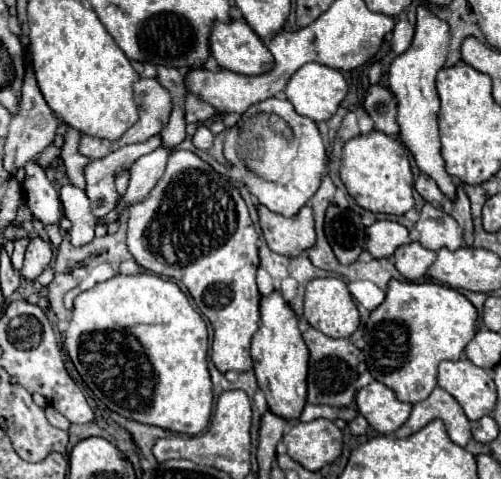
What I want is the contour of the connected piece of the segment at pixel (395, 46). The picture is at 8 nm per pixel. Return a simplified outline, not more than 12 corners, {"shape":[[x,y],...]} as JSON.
{"shape":[[398,20],[392,30],[392,50],[402,54],[414,38],[414,26]]}

